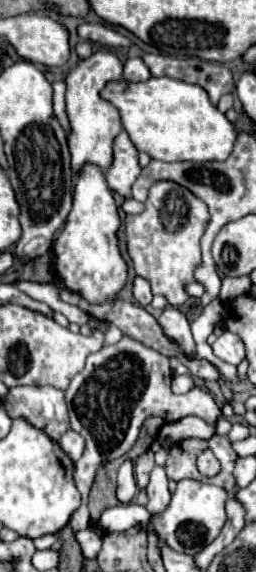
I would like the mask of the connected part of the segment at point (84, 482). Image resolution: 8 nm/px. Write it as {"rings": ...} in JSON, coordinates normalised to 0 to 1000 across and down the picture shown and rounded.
{"rings":[[[496,586],[465,600],[410,603],[379,617],[340,624],[332,645],[285,659],[277,673],[254,684],[254,698],[270,712],[277,750],[340,767],[332,792],[293,809],[285,827],[293,848],[324,872],[316,886],[270,907],[270,921],[285,928],[324,928],[355,921],[340,869],[371,830],[402,813],[402,802],[434,806],[488,795],[520,781],[543,750],[574,729],[629,729],[645,740],[676,740],[730,726],[762,726],[801,733],[809,740],[840,740],[863,726],[863,715],[832,701],[824,687],[809,687],[801,680],[758,677],[734,687],[676,691],[660,624],[566,607],[559,600]]]}

